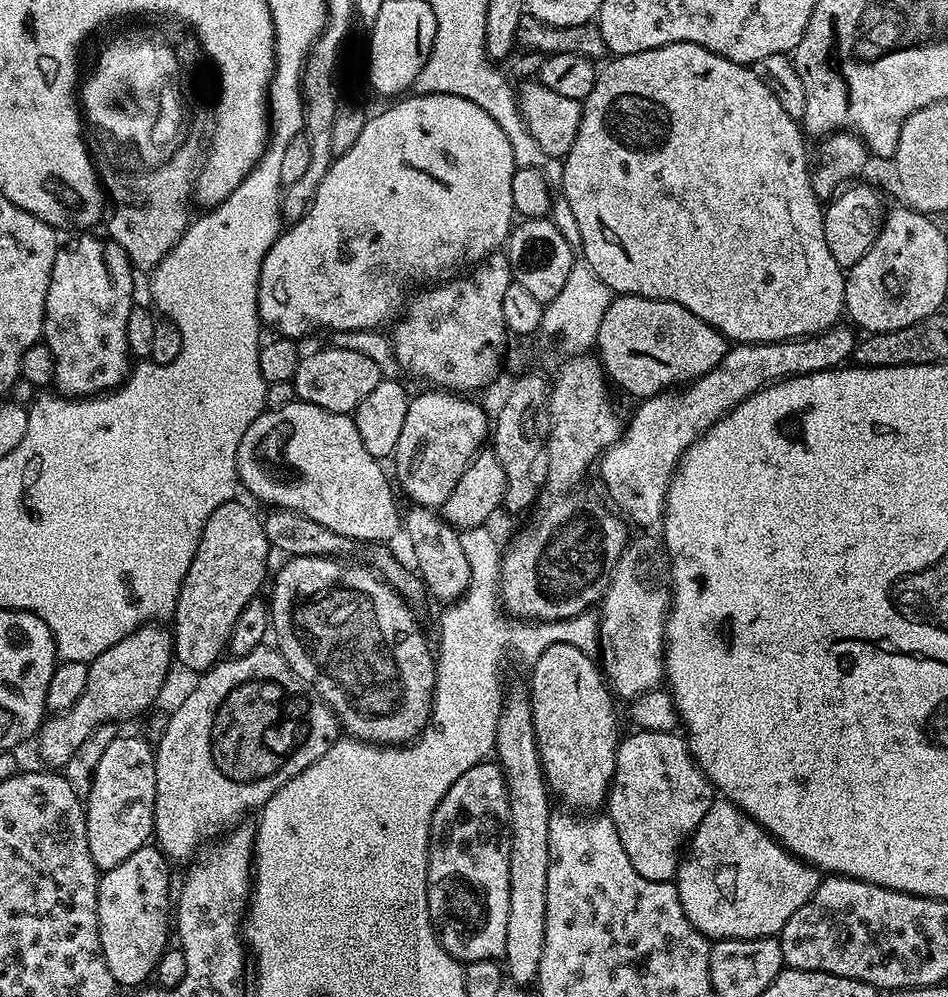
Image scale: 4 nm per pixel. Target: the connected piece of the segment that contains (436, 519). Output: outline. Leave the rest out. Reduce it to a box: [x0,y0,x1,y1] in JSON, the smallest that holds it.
[402,505,470,604]

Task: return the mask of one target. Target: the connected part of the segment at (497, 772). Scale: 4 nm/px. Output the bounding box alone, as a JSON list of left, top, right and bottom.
[426,762,510,964]

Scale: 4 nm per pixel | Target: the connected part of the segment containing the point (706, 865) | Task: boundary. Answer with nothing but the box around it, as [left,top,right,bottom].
[674,798,821,942]

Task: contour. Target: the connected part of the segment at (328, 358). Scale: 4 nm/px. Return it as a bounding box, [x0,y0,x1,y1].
[292,346,382,413]

